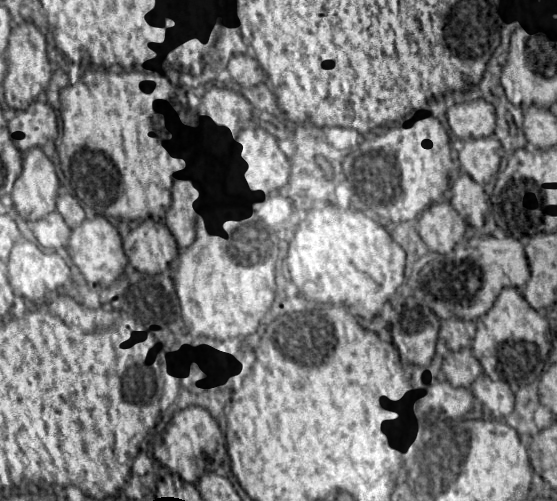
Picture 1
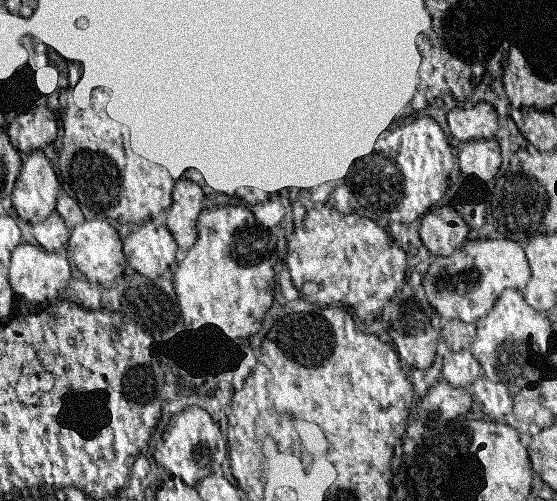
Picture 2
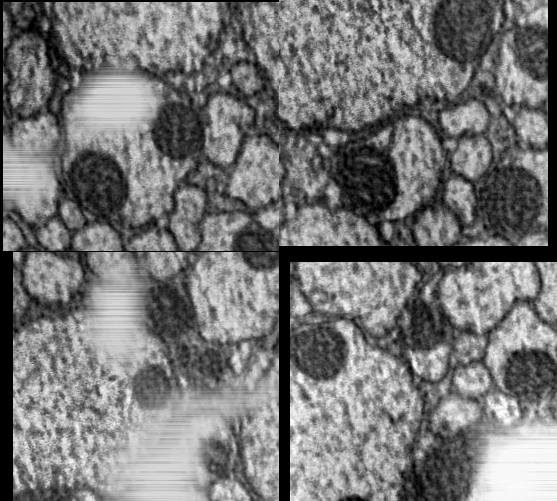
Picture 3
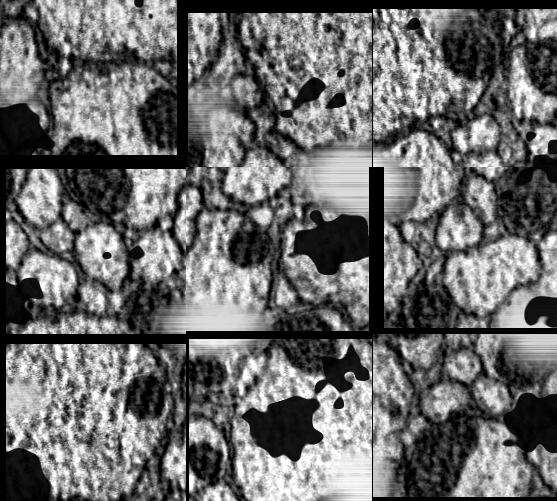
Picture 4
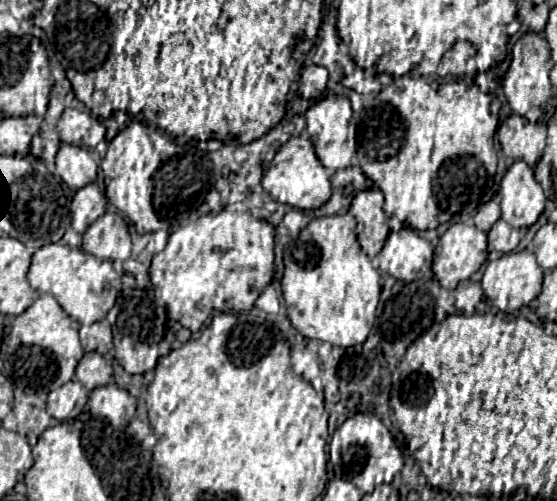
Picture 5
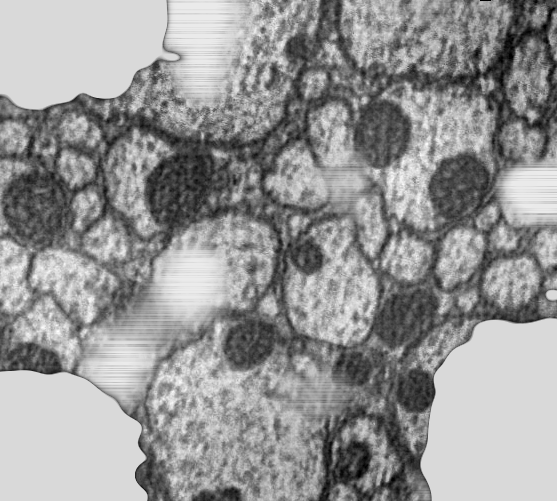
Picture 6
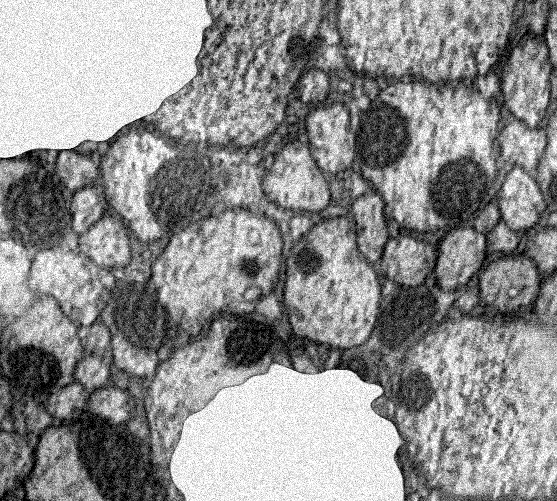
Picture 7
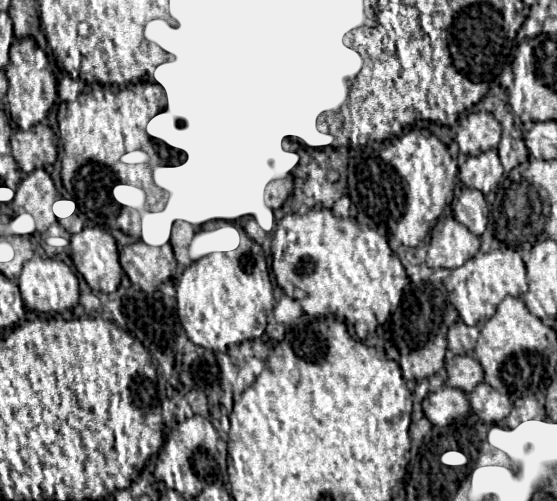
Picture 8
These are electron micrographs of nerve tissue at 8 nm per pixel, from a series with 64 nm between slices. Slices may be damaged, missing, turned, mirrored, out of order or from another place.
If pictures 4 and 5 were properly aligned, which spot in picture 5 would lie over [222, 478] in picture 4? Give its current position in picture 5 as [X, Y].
[336, 473]

